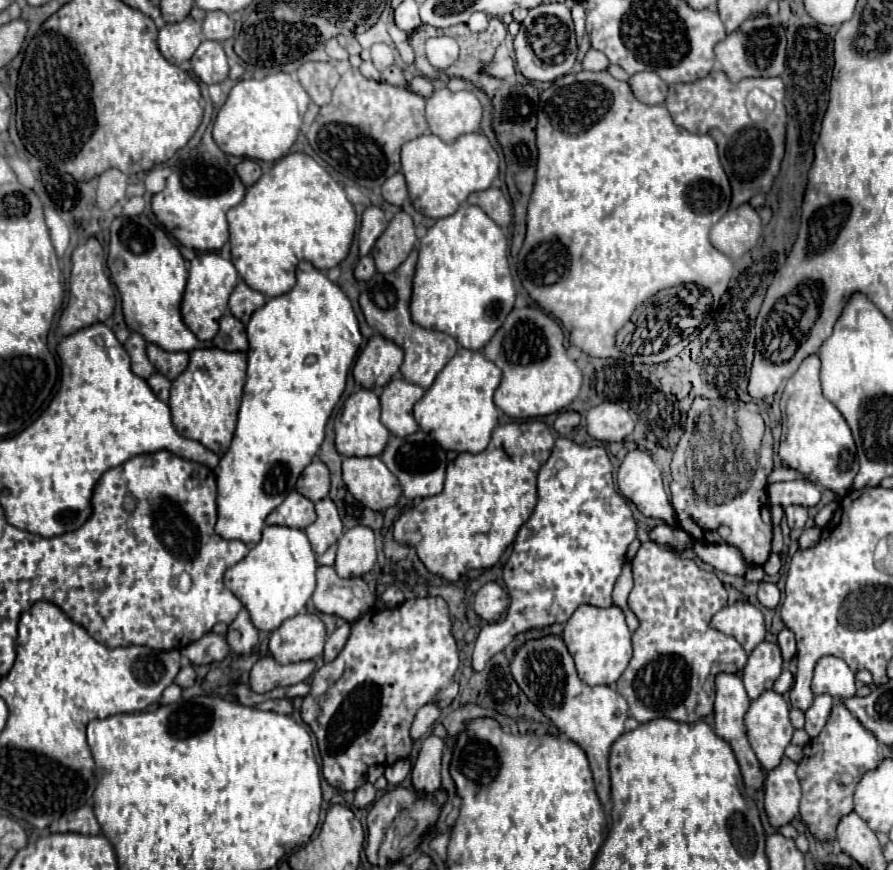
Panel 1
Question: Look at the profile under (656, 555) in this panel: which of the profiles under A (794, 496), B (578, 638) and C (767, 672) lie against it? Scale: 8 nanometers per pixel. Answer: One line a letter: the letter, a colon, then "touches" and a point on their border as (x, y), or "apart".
A: apart
B: touches (629, 660)
C: touches (745, 662)

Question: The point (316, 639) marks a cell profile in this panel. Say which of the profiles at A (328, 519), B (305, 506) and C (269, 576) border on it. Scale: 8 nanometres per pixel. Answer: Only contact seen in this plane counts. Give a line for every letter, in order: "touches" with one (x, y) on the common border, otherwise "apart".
A: apart
B: apart
C: touches (283, 622)

